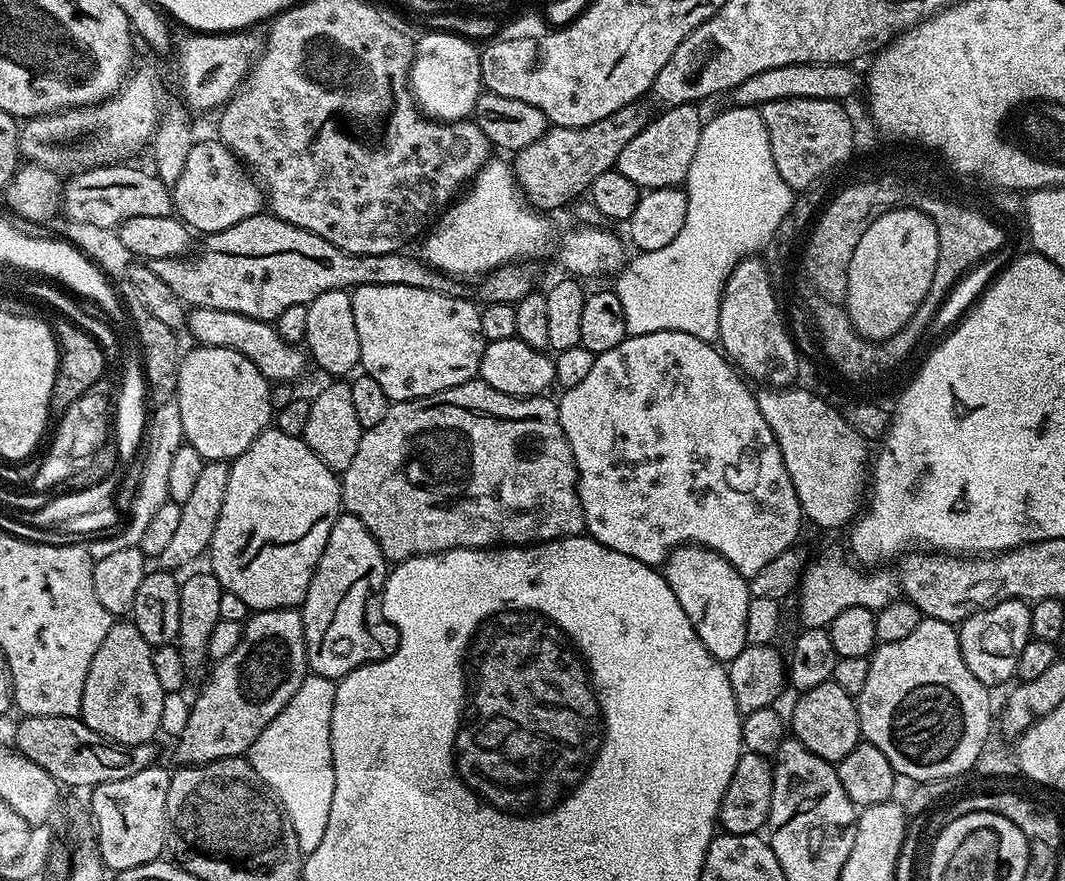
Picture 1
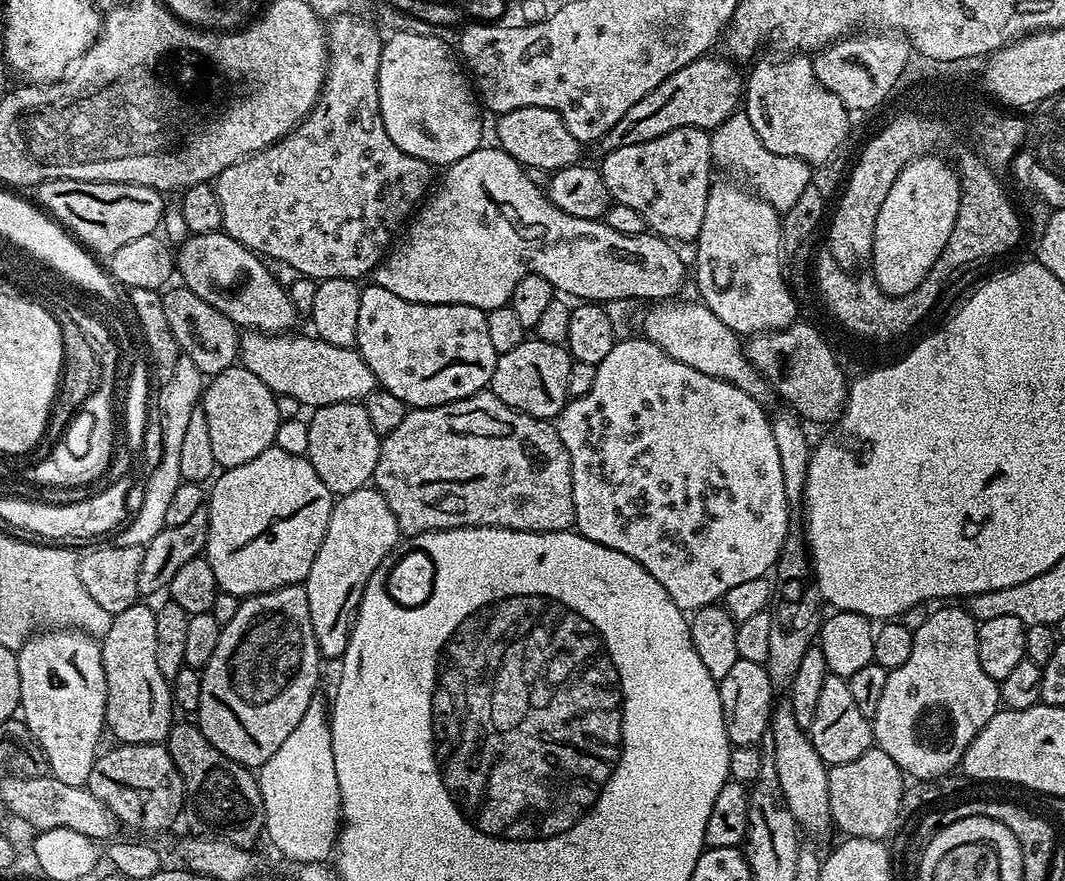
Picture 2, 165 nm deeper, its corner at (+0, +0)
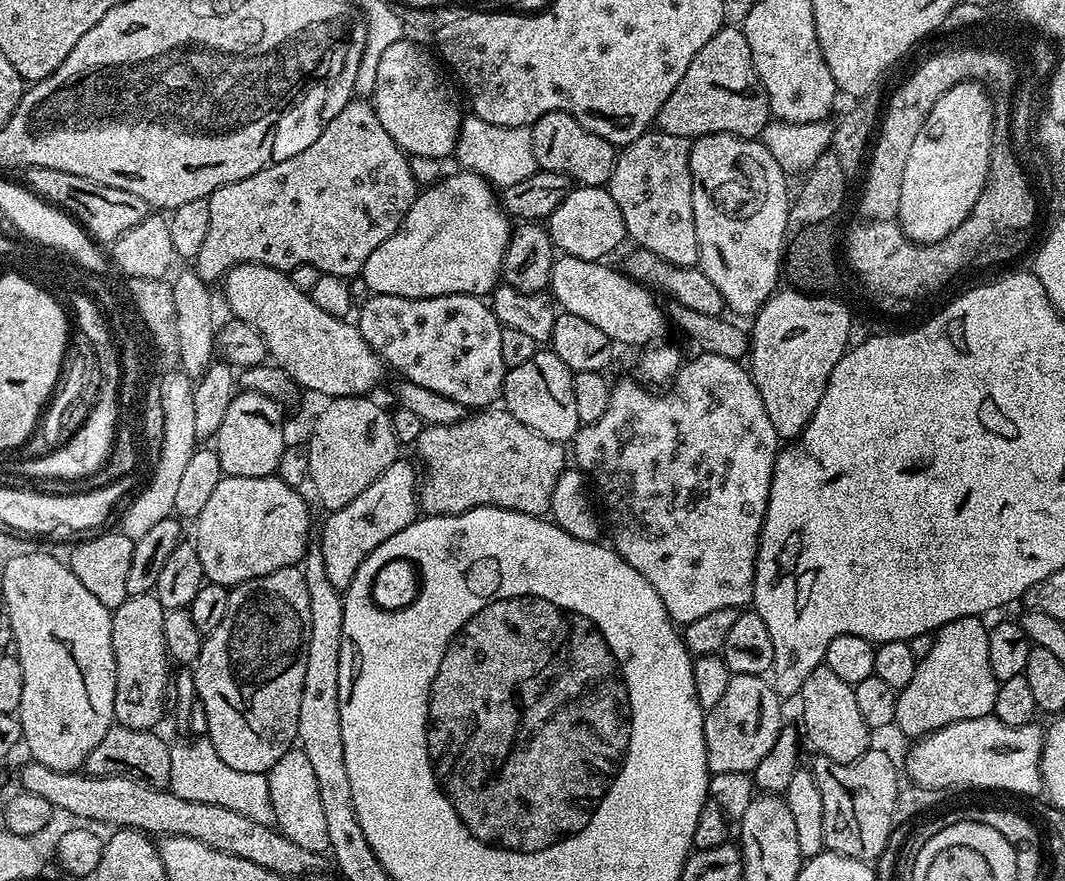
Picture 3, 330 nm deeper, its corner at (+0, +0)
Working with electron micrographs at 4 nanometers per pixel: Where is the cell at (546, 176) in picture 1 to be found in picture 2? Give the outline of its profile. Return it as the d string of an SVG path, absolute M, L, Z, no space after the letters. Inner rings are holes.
M716 55L702 56L682 66L682 70L670 74L666 82L654 86L646 98L638 98L638 102L634 102L634 106L630 106L604 135L603 147L611 150L618 146L634 146L638 142L650 142L650 138L662 138L662 134L670 134L670 130L682 126L711 130L726 122L726 118L741 107L746 80L731 59Z

